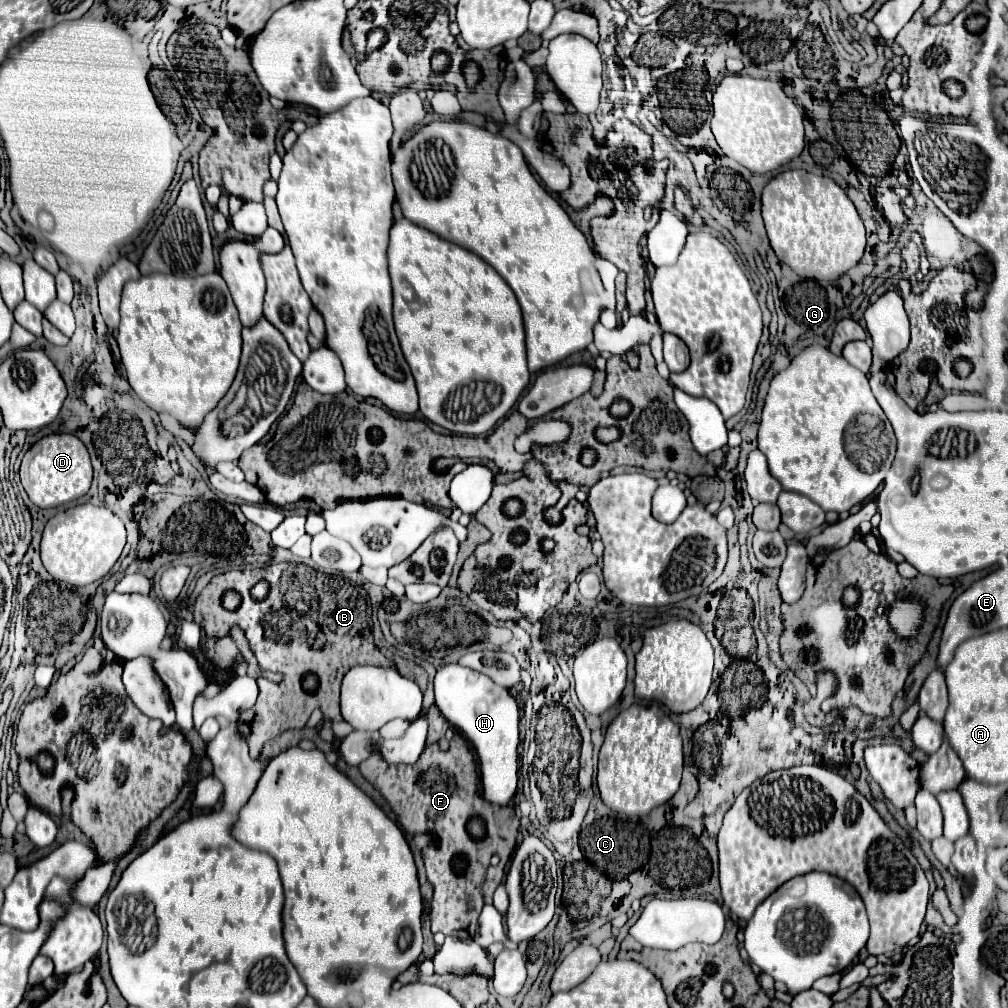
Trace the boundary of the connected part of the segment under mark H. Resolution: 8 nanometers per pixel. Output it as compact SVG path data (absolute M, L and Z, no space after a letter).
M445 664L435 674L435 704L451 726L459 728L475 746L485 800L507 806L517 790L517 746L519 706L509 690L497 686L489 676L459 664Z

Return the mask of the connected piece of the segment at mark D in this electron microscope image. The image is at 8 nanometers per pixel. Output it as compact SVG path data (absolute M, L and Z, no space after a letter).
M49 434L35 442L21 462L21 484L29 500L39 508L57 508L83 498L89 492L93 468L85 444L73 434Z

